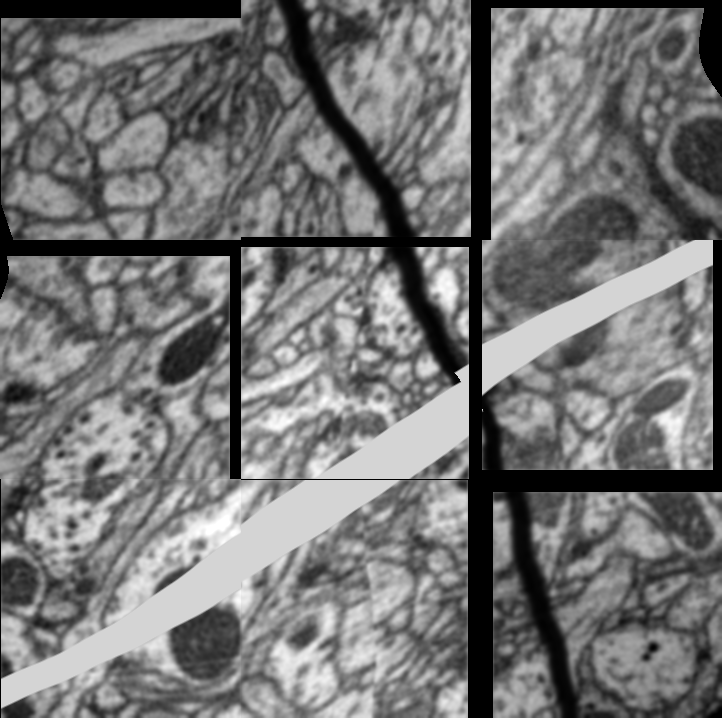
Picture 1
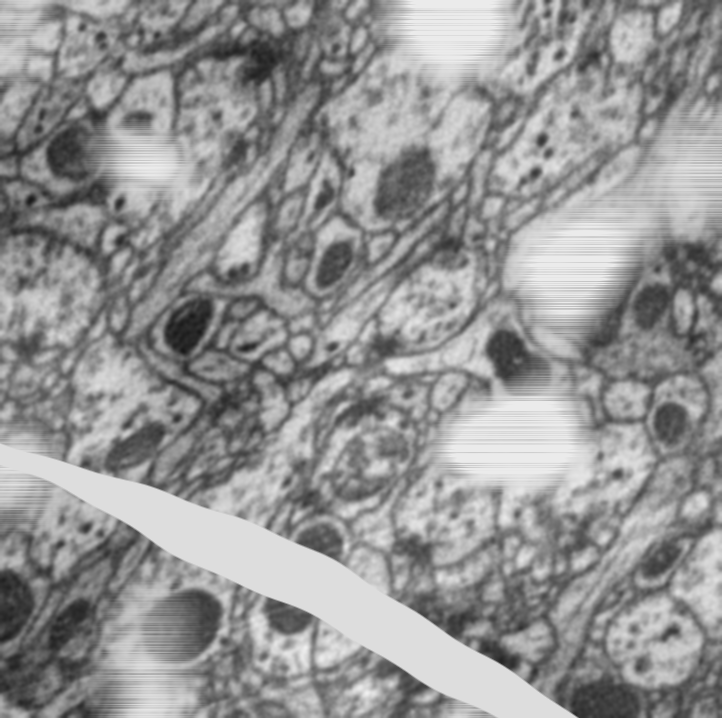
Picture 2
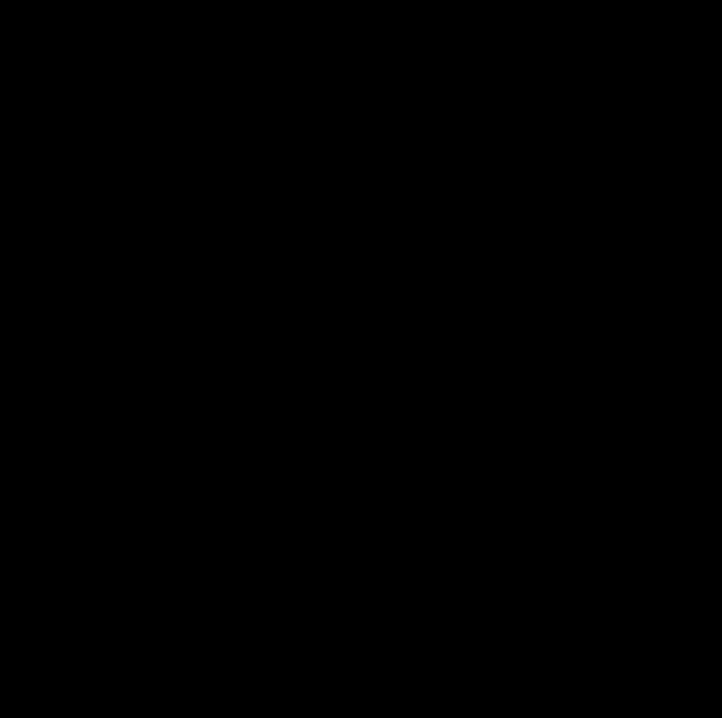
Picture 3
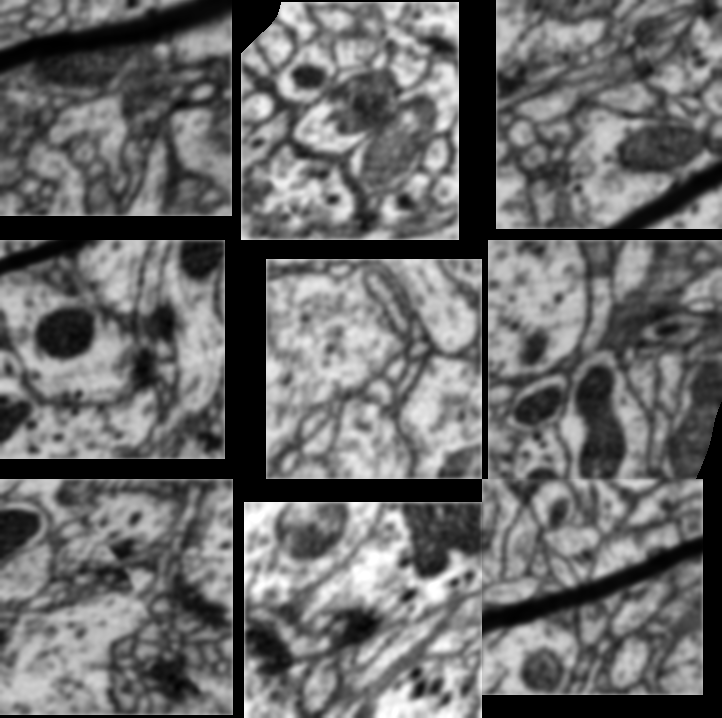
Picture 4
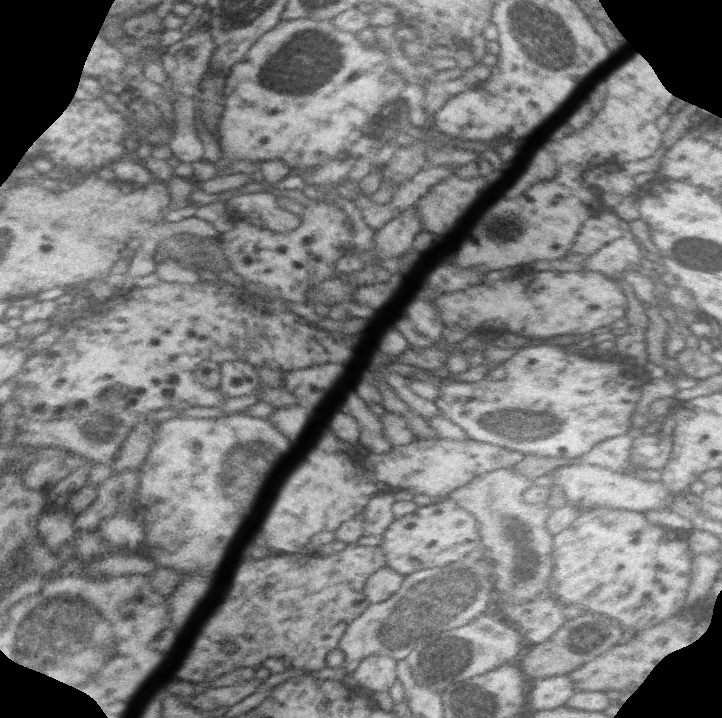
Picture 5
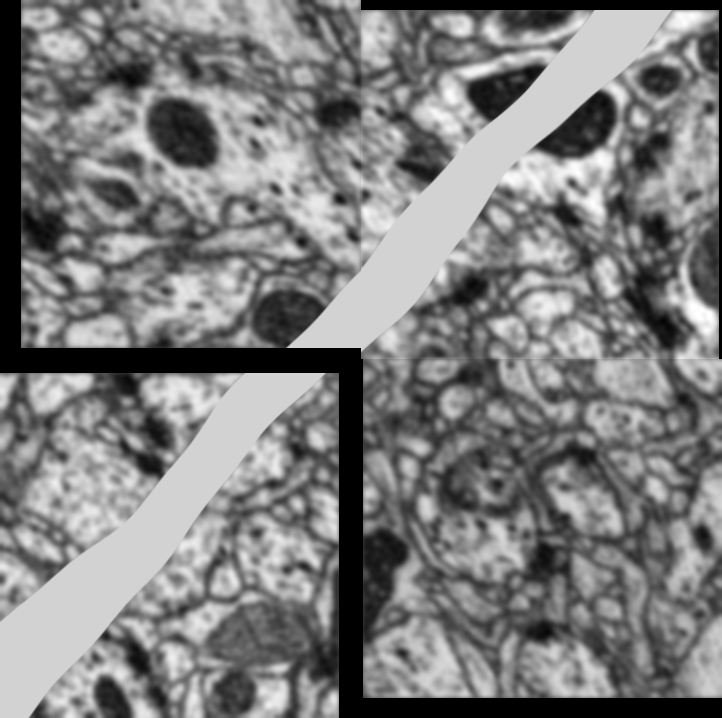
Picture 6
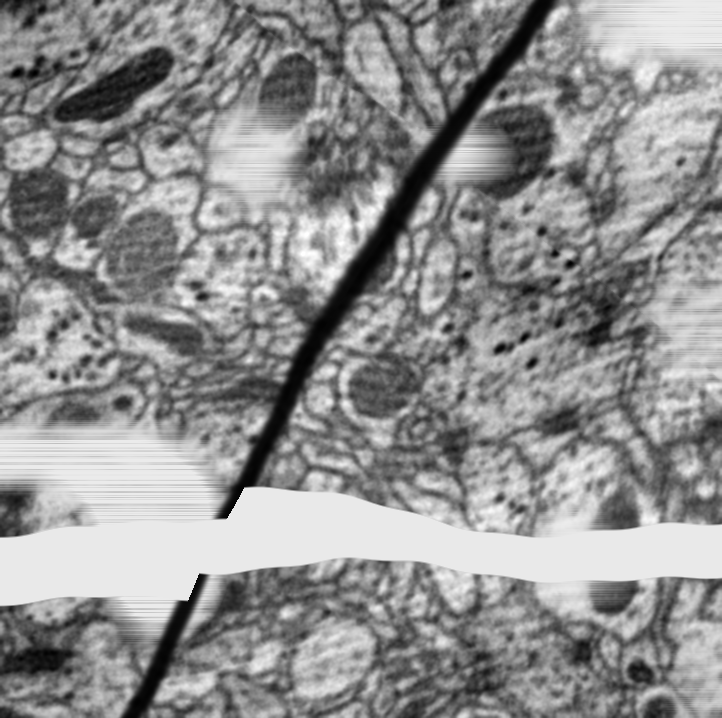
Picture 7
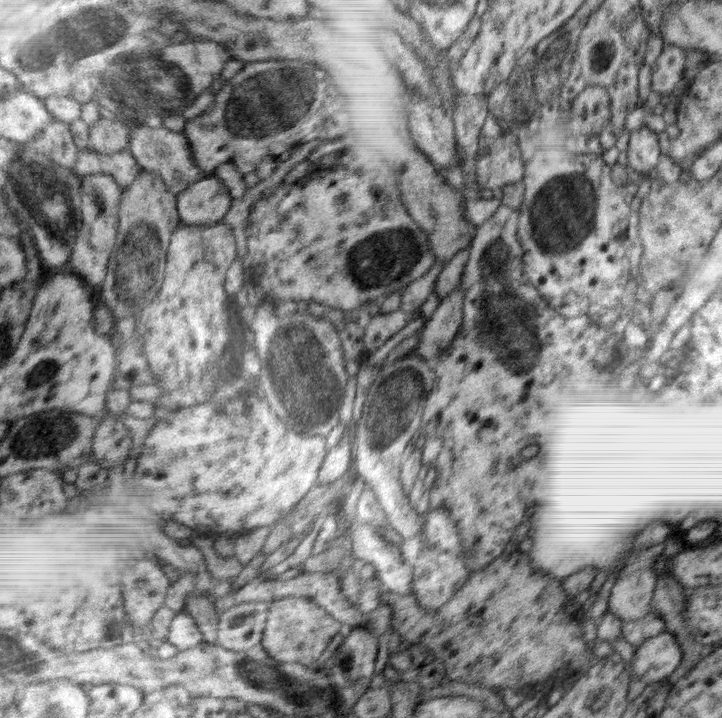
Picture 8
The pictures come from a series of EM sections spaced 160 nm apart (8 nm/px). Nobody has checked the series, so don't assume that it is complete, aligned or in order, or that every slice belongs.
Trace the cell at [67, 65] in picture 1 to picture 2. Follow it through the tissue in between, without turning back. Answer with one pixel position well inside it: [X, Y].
[47, 37]

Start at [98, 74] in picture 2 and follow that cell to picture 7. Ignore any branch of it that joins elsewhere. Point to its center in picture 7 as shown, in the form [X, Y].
[168, 156]

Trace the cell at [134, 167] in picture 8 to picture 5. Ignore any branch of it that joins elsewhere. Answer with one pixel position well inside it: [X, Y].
[427, 703]

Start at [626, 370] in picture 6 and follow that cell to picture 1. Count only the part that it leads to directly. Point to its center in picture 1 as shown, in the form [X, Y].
[382, 590]

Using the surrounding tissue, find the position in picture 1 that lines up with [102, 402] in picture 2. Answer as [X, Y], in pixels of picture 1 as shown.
[73, 441]

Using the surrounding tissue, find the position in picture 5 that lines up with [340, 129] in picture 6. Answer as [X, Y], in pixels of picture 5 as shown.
[226, 238]

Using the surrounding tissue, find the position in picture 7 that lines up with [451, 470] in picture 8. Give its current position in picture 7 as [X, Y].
[458, 456]

